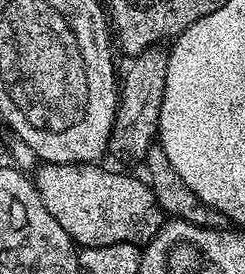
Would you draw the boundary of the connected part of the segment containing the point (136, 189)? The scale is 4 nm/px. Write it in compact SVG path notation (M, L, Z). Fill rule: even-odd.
M42 162L34 172L32 181L40 192L40 200L44 200L44 208L56 216L60 228L64 228L64 232L68 232L68 236L79 247L121 242L145 244L156 236L164 221L154 193L141 177L117 174L93 162Z

